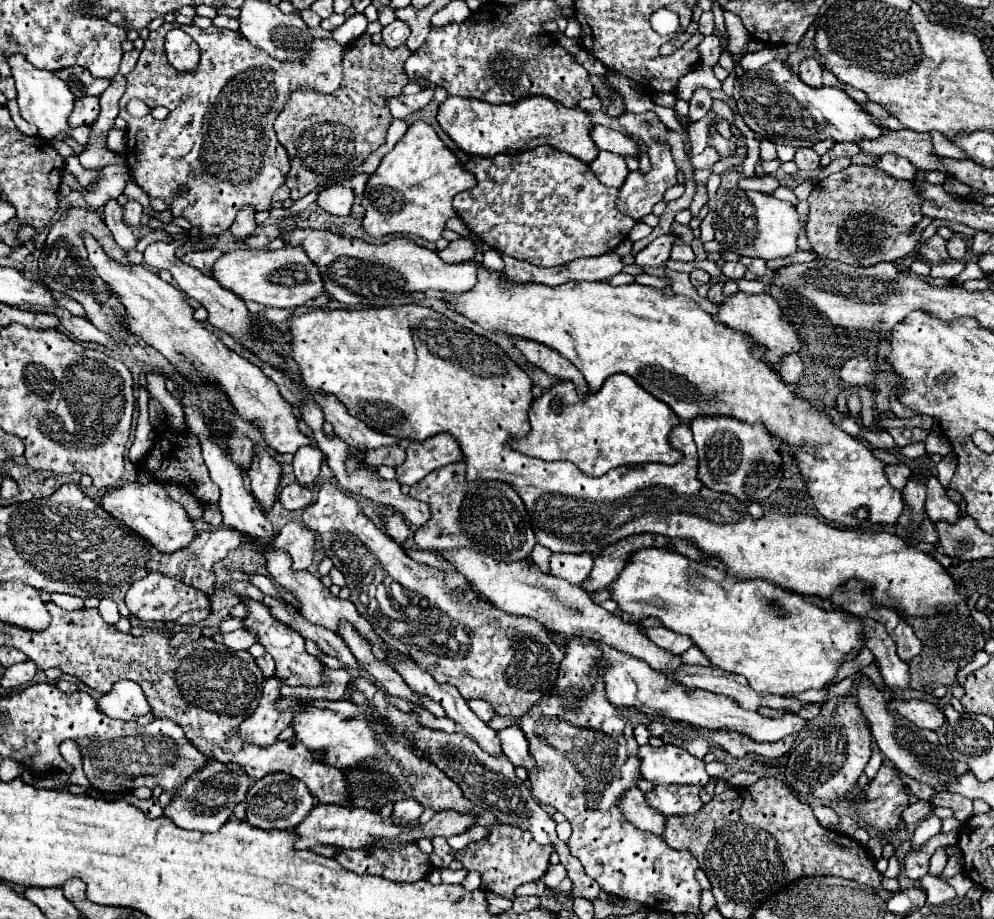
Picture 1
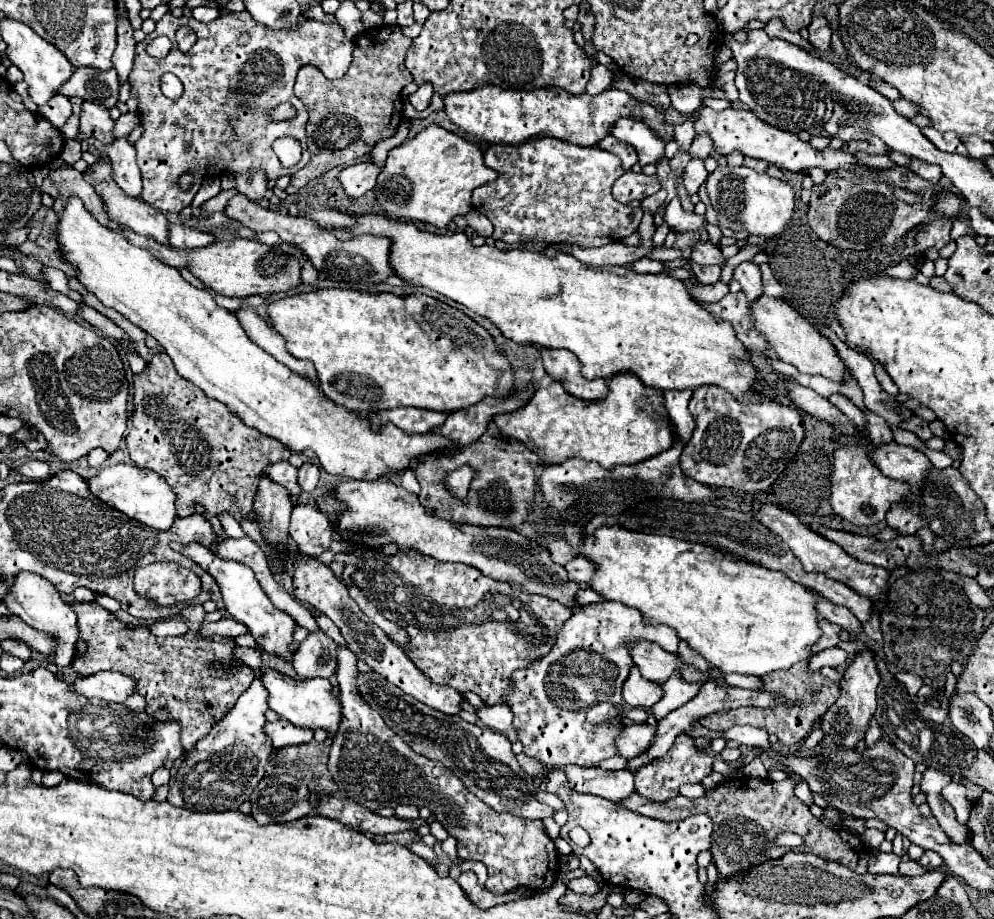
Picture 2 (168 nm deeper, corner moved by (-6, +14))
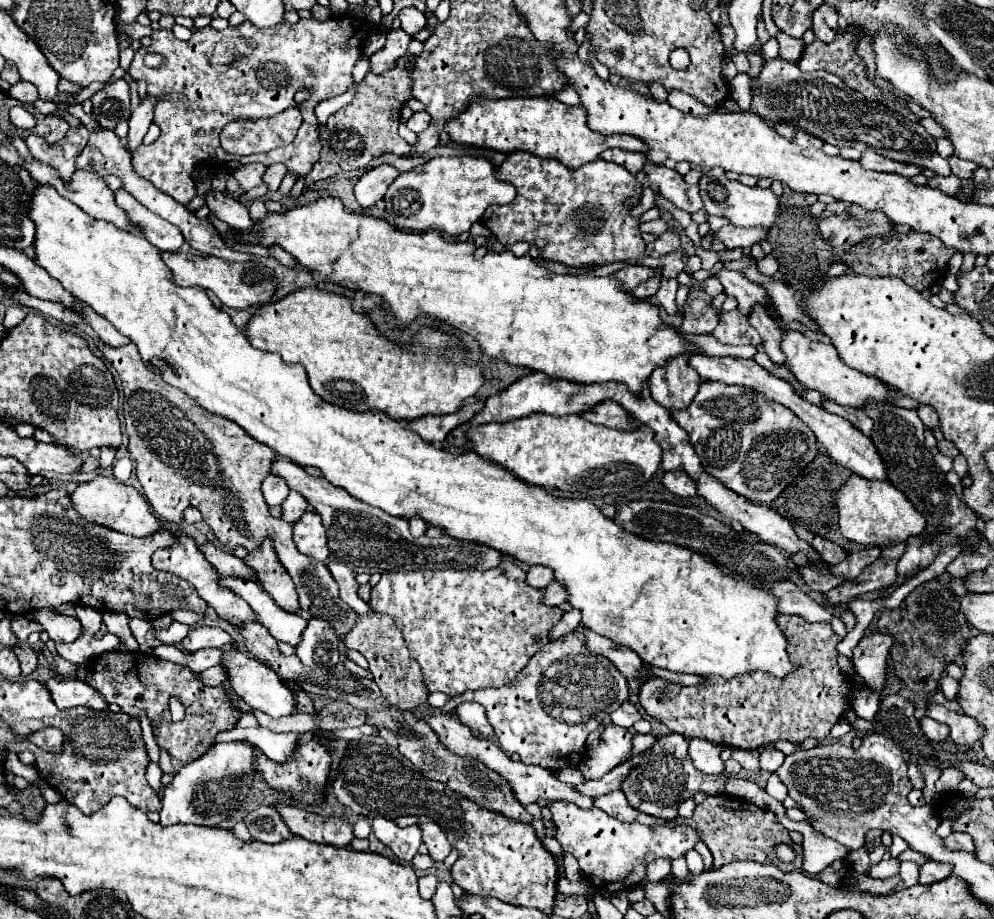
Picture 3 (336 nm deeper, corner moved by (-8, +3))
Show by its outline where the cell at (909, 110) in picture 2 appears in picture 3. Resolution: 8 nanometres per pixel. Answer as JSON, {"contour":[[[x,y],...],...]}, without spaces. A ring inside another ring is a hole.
{"contour":[[[926,117],[926,119],[920,119],[920,125],[932,135],[932,137],[946,137],[946,133],[942,131],[942,127],[932,119],[932,117]]]}

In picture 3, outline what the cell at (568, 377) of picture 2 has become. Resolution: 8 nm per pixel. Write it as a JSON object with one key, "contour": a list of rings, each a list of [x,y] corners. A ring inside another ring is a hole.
{"contour":[[[610,399],[594,405],[592,409],[584,411],[580,415],[590,423],[606,425],[612,429],[630,429],[630,413],[622,411],[622,407],[618,407],[618,403],[614,403]]]}

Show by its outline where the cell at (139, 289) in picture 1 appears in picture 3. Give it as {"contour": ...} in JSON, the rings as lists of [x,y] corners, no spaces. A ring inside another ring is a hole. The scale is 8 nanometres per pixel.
{"contour":[[[40,185],[38,187],[38,191],[34,193],[34,203],[30,207],[30,219],[34,219],[34,225],[36,225],[34,247],[36,247],[36,263],[40,267],[44,267],[54,279],[58,279],[68,293],[72,293],[76,299],[88,303],[96,313],[106,317],[122,335],[126,335],[130,341],[134,341],[138,345],[142,361],[164,359],[168,363],[168,369],[162,371],[162,377],[164,377],[164,381],[168,385],[174,385],[180,391],[184,391],[188,397],[198,401],[198,405],[204,407],[206,411],[210,411],[212,415],[218,415],[218,417],[224,417],[224,419],[236,423],[252,439],[256,439],[262,445],[268,445],[278,455],[282,455],[282,457],[286,457],[286,459],[290,459],[290,461],[294,461],[294,463],[298,463],[302,467],[306,467],[306,465],[318,467],[322,471],[322,477],[326,477],[332,485],[338,485],[338,487],[350,491],[350,495],[362,499],[364,503],[368,503],[372,507],[378,507],[378,509],[386,511],[388,515],[394,515],[394,517],[414,517],[414,515],[420,515],[428,525],[444,527],[450,537],[466,539],[466,541],[480,541],[480,543],[492,545],[494,549],[498,549],[498,551],[502,551],[506,555],[512,555],[512,557],[516,557],[516,559],[520,559],[520,561],[524,561],[528,565],[552,567],[554,573],[556,573],[556,581],[566,585],[566,589],[570,593],[568,601],[572,603],[572,607],[582,611],[582,625],[592,629],[594,633],[598,633],[602,637],[612,639],[618,645],[626,645],[628,649],[636,651],[644,663],[650,663],[652,667],[662,667],[662,669],[668,669],[668,671],[680,671],[680,673],[692,673],[692,675],[704,675],[704,677],[706,675],[718,675],[718,677],[724,677],[724,679],[732,679],[736,675],[744,675],[744,673],[752,673],[752,671],[766,671],[766,673],[770,673],[770,675],[774,675],[778,679],[784,679],[788,673],[798,669],[798,665],[794,665],[790,661],[790,655],[786,651],[788,637],[784,635],[784,631],[778,627],[778,621],[776,621],[776,617],[778,617],[778,599],[774,595],[770,595],[770,591],[754,587],[746,579],[728,575],[724,569],[714,565],[710,559],[706,559],[704,555],[700,555],[696,551],[690,551],[686,547],[674,547],[674,543],[654,543],[654,541],[648,541],[648,539],[638,539],[636,535],[628,535],[612,519],[604,517],[590,501],[586,501],[586,499],[556,499],[556,497],[548,495],[542,487],[524,483],[512,471],[482,459],[474,451],[464,451],[464,453],[454,455],[454,453],[450,453],[450,451],[446,451],[442,447],[424,443],[412,429],[400,427],[400,423],[396,419],[388,417],[382,411],[356,413],[356,411],[346,411],[342,407],[334,407],[334,405],[326,403],[324,399],[318,399],[318,395],[314,395],[314,391],[312,391],[312,387],[308,383],[308,375],[306,375],[304,367],[286,365],[286,363],[282,363],[282,359],[278,355],[252,347],[248,337],[232,323],[230,315],[224,313],[222,309],[218,309],[208,299],[204,289],[174,285],[172,277],[170,277],[170,269],[160,259],[160,251],[156,247],[150,247],[150,243],[144,237],[132,235],[132,233],[126,233],[126,231],[118,231],[114,225],[110,225],[106,221],[92,219],[80,207],[76,207],[72,201],[64,199],[62,195],[58,195],[58,191],[54,187],[50,187],[50,185]]]}

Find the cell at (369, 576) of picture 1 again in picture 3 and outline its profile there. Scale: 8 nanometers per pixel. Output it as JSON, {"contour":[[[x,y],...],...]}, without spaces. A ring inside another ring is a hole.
{"contour":[[[504,559],[500,563],[500,567],[490,569],[490,571],[458,571],[458,569],[444,569],[444,571],[410,571],[410,573],[400,573],[400,571],[390,571],[384,573],[384,579],[378,581],[376,587],[372,587],[372,595],[370,595],[370,607],[376,613],[384,613],[388,617],[392,617],[392,621],[396,623],[396,627],[402,631],[406,643],[408,643],[408,651],[410,657],[420,665],[422,669],[422,677],[424,677],[424,685],[430,693],[434,691],[442,691],[446,695],[462,695],[468,689],[486,689],[486,687],[502,687],[506,683],[510,683],[526,665],[528,661],[548,643],[548,633],[554,629],[554,625],[562,619],[564,611],[560,607],[548,607],[542,601],[542,591],[530,587],[526,583],[526,571],[520,569],[516,563]]]}

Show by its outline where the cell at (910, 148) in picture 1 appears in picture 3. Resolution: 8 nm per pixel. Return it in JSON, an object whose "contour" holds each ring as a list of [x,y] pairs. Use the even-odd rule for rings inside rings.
{"contour":[[[956,155],[948,157],[948,163],[952,167],[952,175],[956,175],[960,179],[970,179],[972,173],[974,173],[974,169],[978,167],[974,161],[964,161],[964,159],[956,157]]]}

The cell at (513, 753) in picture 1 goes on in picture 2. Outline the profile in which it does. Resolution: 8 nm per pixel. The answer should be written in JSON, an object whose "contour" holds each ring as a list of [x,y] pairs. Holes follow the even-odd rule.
{"contour":[[[484,704],[480,708],[476,708],[476,714],[478,718],[482,720],[484,726],[492,728],[492,730],[498,730],[498,732],[504,732],[512,742],[516,742],[516,728],[512,726],[512,712],[506,704]]]}

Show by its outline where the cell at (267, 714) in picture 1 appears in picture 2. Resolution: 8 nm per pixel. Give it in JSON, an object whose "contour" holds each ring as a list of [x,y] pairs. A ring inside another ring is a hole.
{"contour":[[[260,678],[238,698],[236,706],[212,726],[212,732],[198,740],[192,752],[184,754],[184,760],[168,786],[168,802],[172,806],[184,806],[194,812],[222,812],[238,810],[242,802],[250,798],[256,784],[266,774],[266,764],[270,762],[272,742],[264,734],[264,712],[268,708],[268,692],[264,690]]]}

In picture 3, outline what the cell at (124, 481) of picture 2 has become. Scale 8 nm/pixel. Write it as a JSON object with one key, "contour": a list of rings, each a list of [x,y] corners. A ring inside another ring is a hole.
{"contour":[[[98,475],[88,483],[80,483],[76,487],[76,491],[72,493],[72,503],[74,503],[76,511],[80,515],[84,515],[88,521],[116,529],[120,533],[134,535],[134,537],[154,535],[162,527],[160,519],[152,513],[152,507],[146,501],[146,497],[140,491],[136,491],[132,485],[118,483],[114,477]]]}

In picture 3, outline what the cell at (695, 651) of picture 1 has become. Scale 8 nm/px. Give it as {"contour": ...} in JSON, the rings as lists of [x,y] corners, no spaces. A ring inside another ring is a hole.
{"contour":[[[636,733],[636,735],[634,735],[634,755],[640,753],[640,751],[644,751],[644,749],[650,749],[650,745],[656,743],[656,739],[658,739],[658,737],[652,735],[652,733],[648,733],[648,735]]]}

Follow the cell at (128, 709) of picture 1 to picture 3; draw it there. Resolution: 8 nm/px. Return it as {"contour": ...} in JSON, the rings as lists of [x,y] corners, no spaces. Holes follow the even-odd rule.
{"contour":[[[50,679],[46,683],[48,691],[52,693],[52,699],[58,707],[68,709],[68,707],[90,707],[96,711],[108,709],[106,699],[102,699],[102,695],[90,687],[88,683],[80,681],[80,679],[66,679],[66,681],[56,681]]]}

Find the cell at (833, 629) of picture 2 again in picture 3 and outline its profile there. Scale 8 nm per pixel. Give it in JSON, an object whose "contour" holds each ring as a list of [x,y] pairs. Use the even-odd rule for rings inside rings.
{"contour":[[[780,615],[778,625],[786,631],[786,637],[790,637],[790,657],[794,659],[794,663],[800,665],[798,671],[794,671],[794,675],[786,675],[786,679],[774,679],[766,675],[764,671],[738,675],[734,679],[718,679],[710,675],[706,677],[708,679],[706,685],[694,685],[694,687],[680,687],[660,677],[652,677],[640,687],[640,705],[652,717],[668,725],[672,731],[686,735],[688,739],[698,737],[698,739],[706,739],[718,745],[730,745],[738,749],[758,749],[766,743],[776,743],[780,739],[798,743],[798,745],[810,737],[818,741],[826,739],[832,725],[836,725],[842,719],[844,711],[848,709],[850,683],[844,679],[836,663],[836,657],[838,657],[836,645],[840,637],[832,631],[830,623],[806,623],[804,619],[798,619],[798,615]]]}

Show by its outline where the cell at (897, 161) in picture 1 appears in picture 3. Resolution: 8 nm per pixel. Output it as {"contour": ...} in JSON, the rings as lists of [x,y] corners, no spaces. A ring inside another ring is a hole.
{"contour":[[[948,175],[948,177],[932,177],[932,179],[928,179],[928,185],[932,189],[944,191],[948,195],[956,195],[962,189],[962,183],[954,183],[954,175]]]}

